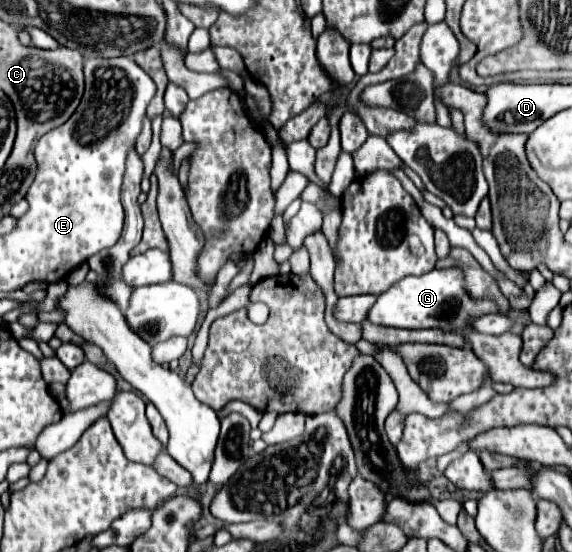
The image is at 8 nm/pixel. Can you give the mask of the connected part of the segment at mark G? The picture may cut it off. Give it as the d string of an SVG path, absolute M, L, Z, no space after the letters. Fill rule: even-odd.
M433 269L425 275L409 275L401 281L393 283L385 293L381 293L375 305L369 309L367 319L375 325L387 327L403 327L403 329L431 329L443 327L445 331L459 333L469 325L471 317L479 317L485 313L499 313L493 301L481 299L475 301L463 289L463 277L459 269Z

